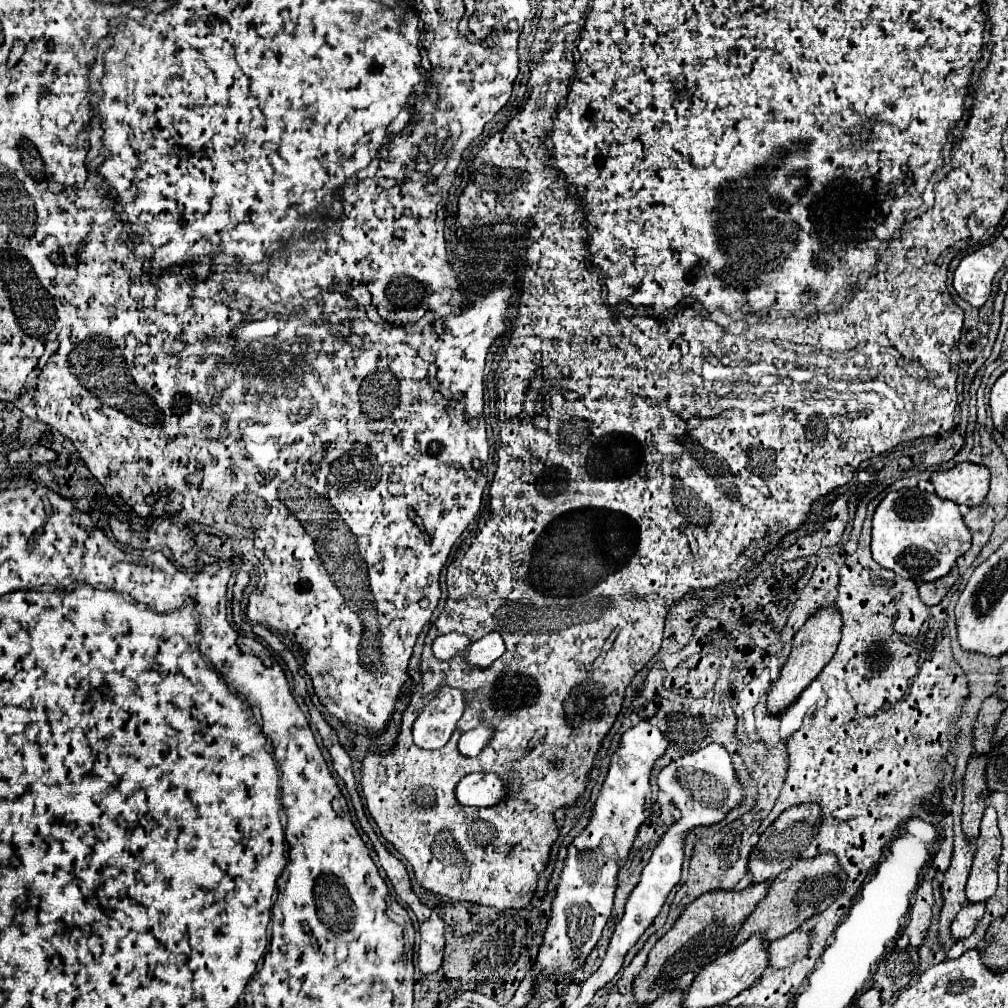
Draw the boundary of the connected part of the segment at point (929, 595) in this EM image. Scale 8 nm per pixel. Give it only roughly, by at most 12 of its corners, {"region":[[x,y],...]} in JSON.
{"region":[[958,568],[918,586],[926,606],[940,604],[958,580]]}

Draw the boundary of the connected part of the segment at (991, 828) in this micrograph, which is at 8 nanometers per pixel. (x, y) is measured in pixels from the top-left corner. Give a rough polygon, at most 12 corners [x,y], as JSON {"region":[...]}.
{"region":[[986,808],[966,896],[986,902],[998,886],[1002,838]]}

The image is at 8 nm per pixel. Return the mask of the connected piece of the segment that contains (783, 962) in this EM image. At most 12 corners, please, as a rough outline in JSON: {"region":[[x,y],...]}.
{"region":[[794,930],[770,944],[770,968],[792,966],[810,950],[812,932]]}

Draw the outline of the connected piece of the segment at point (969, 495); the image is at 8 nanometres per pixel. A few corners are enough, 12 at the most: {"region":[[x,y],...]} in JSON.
{"region":[[962,462],[934,472],[936,494],[978,506],[988,494],[990,472]]}

